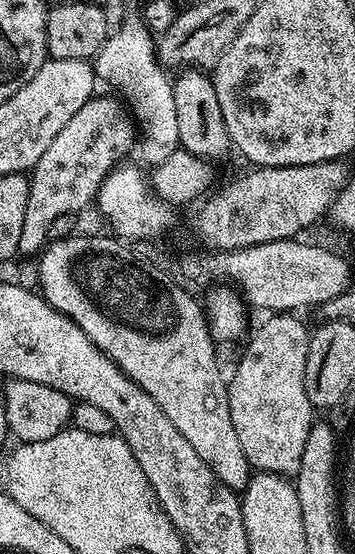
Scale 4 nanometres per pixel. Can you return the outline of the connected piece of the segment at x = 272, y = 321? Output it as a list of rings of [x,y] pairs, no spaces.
[[[293,314],[266,315],[266,320],[254,332],[252,329],[248,333],[244,341],[245,353],[242,354],[233,377],[228,377],[227,380],[231,423],[235,426],[239,446],[243,446],[243,454],[247,454],[250,469],[274,472],[276,476],[286,478],[296,477],[303,462],[303,446],[307,446],[307,434],[315,423],[315,409],[307,398],[305,389],[305,363],[311,332],[308,327],[305,329],[303,321],[296,320],[295,317]]]

